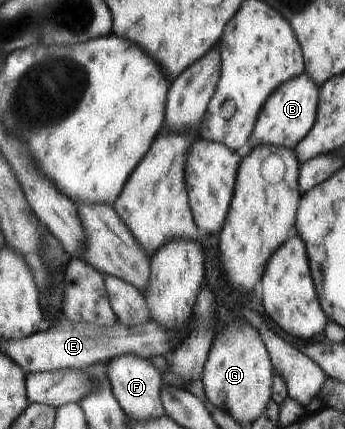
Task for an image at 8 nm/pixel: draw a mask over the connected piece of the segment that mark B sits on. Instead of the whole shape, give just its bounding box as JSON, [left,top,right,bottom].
[245,71,318,152]

